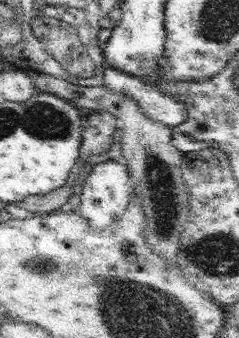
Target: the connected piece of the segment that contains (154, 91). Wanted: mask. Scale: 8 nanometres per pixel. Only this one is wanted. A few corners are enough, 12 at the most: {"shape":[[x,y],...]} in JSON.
{"shape":[[108,67],[104,83],[132,97],[156,122],[176,126],[188,119],[184,102]]}

